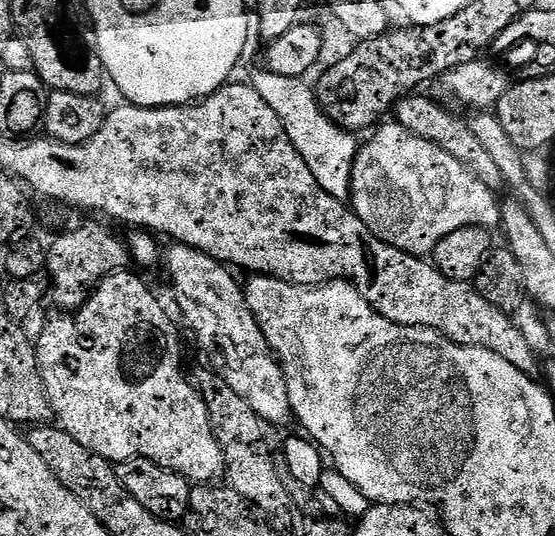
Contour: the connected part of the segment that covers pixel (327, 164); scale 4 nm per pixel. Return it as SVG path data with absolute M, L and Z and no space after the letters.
M260 70L249 80L251 87L269 102L269 107L281 118L281 126L285 126L285 134L289 134L289 142L305 158L309 170L313 170L313 178L330 196L336 196L344 202L351 198L351 175L357 151L357 140L346 128L337 126L328 118L315 94L315 89L306 79L285 78L285 74L273 74Z

